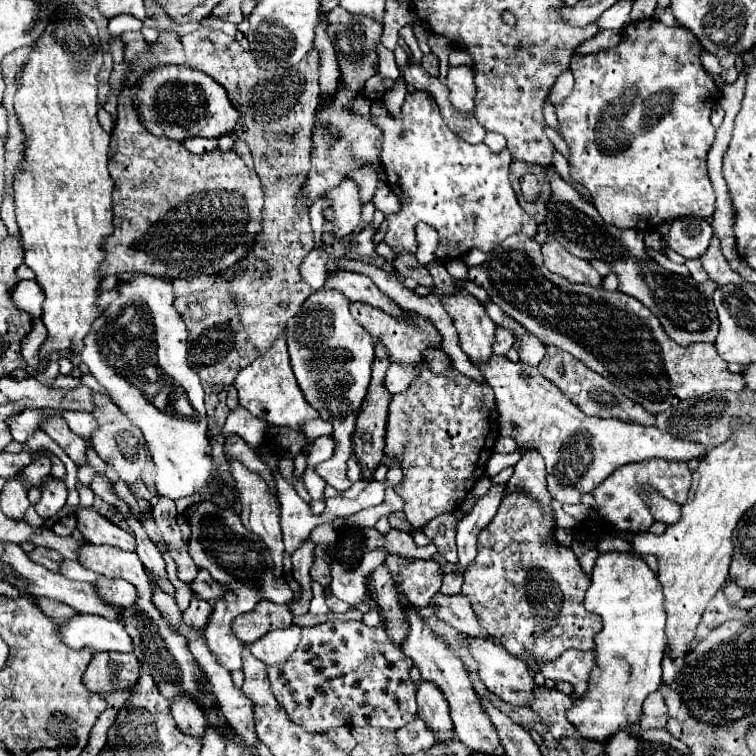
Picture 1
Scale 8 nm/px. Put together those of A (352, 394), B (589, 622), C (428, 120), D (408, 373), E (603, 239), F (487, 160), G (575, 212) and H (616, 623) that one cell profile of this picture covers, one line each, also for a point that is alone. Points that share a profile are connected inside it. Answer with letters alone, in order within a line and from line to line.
A
B
C F
D
E G
H

